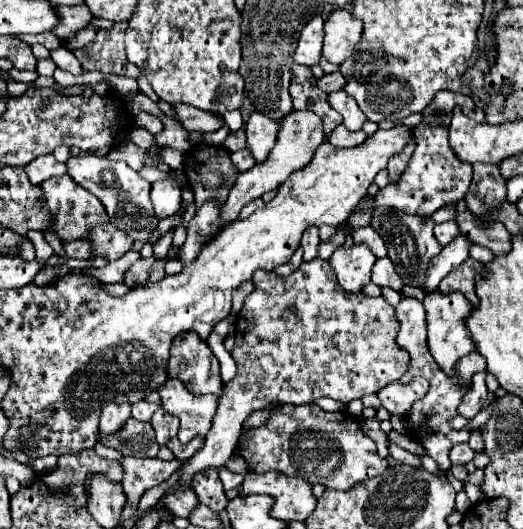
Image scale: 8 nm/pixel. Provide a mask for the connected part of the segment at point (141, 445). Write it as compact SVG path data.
M133 417L127 419L117 433L109 437L99 435L99 443L133 457L157 457L159 451L151 423L141 423Z

